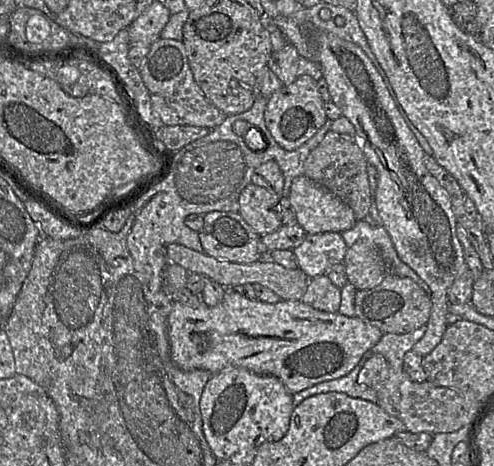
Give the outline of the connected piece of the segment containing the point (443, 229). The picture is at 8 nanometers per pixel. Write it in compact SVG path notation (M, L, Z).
M320 33L315 36L316 62L326 80L331 101L341 110L355 127L362 152L367 162L377 170L376 205L382 220L382 226L390 236L398 258L410 267L419 279L428 287L432 302L427 329L423 337L412 350L422 356L430 353L442 340L448 326L448 290L454 280L467 269L464 251L456 234L457 219L452 210L447 191L429 173L426 168L427 156L416 137L407 126L396 107L384 80L372 60L356 44L345 41L333 34Z

